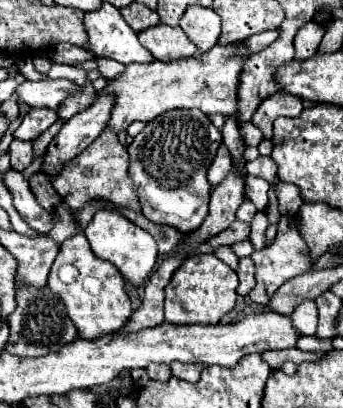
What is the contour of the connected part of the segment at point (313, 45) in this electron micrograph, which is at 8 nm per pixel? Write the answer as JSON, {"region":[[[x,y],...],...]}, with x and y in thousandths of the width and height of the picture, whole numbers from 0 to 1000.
{"region":[[[924,54],[883,59],[860,83],[860,123],[866,123],[860,142],[883,147],[883,142],[913,137],[936,108],[942,83],[948,83],[948,69],[936,59],[924,59]]]}

